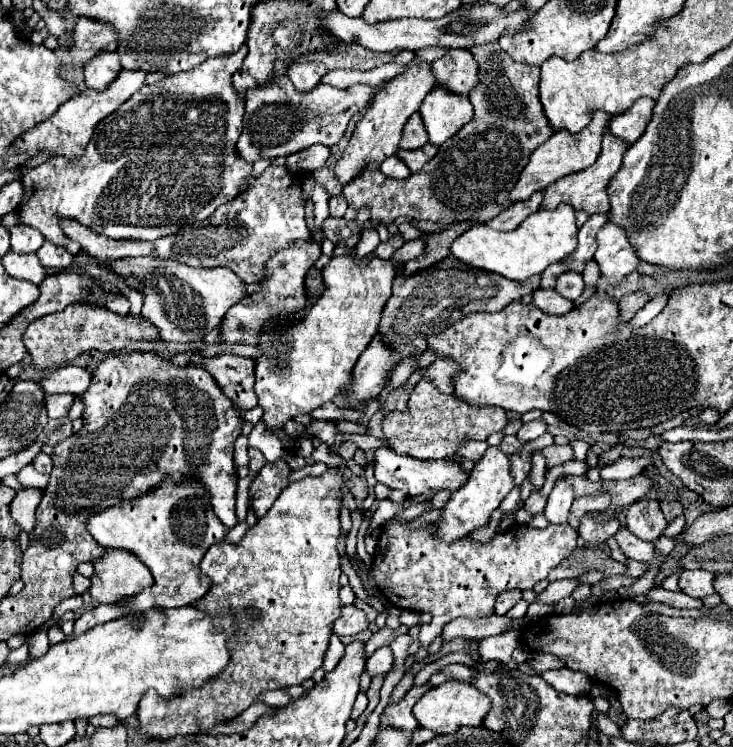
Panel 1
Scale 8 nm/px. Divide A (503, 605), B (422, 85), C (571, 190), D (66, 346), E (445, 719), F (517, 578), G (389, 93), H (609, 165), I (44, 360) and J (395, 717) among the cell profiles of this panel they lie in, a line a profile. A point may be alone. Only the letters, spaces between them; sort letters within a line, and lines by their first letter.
A
B G
C H
D I
E
F
J

